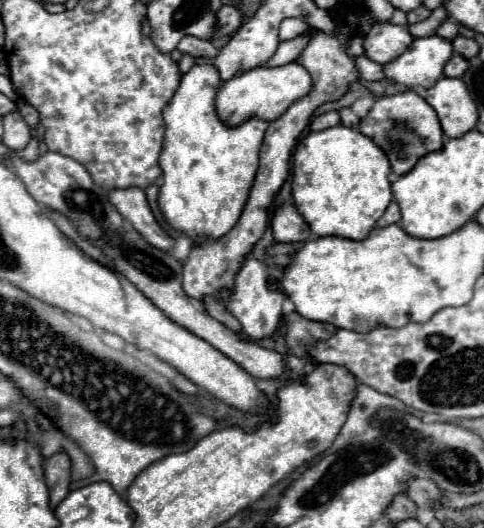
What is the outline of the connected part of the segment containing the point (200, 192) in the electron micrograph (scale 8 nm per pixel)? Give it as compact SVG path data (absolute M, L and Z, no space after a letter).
M193 65L181 77L181 85L163 113L167 131L159 157L163 185L157 203L167 223L193 243L197 239L221 239L237 223L237 215L241 215L241 207L249 197L249 187L253 187L261 139L269 127L267 121L257 117L233 129L223 125L213 105L219 81L213 65Z

